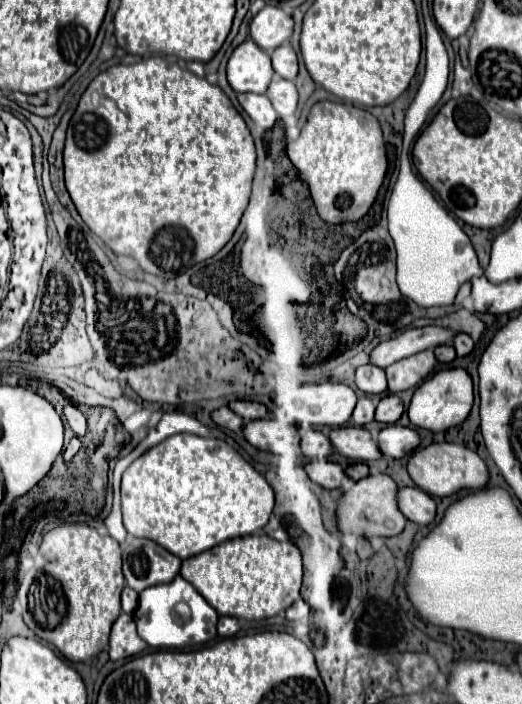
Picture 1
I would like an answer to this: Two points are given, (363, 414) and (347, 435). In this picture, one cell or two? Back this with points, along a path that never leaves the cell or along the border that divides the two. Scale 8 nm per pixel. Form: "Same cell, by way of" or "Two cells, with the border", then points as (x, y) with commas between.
Two cells, with the border (351, 424), (365, 427)

